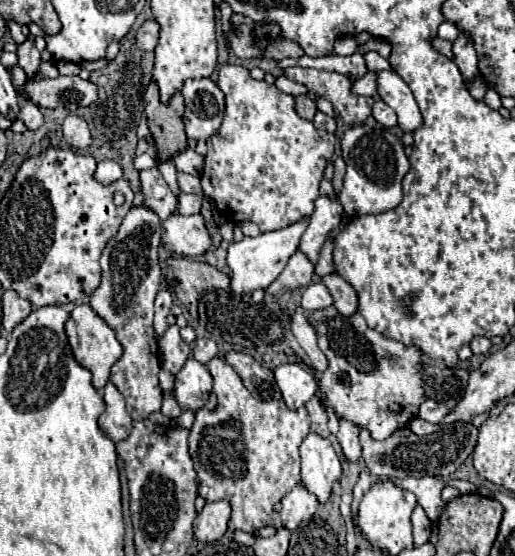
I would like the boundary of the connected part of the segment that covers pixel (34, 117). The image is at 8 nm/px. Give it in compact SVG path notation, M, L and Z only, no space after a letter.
M26 102L26 104L22 106L18 118L26 124L28 130L38 130L38 128L42 126L42 122L44 122L44 120L42 120L42 112L40 112L38 106L34 106L32 102Z

